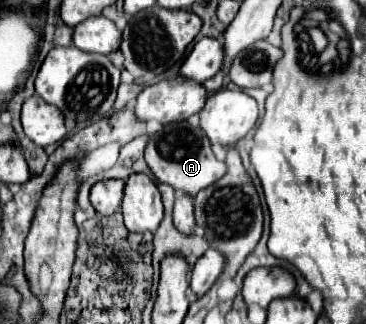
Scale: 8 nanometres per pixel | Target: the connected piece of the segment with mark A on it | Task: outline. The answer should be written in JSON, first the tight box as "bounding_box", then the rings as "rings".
{"bounding_box":[145,121,225,195],"rings":[[[187,121],[167,123],[159,133],[153,133],[145,147],[145,161],[159,181],[169,183],[175,191],[187,195],[197,195],[203,187],[209,187],[225,173],[225,163],[215,159],[207,135],[201,129],[191,127]]]}

